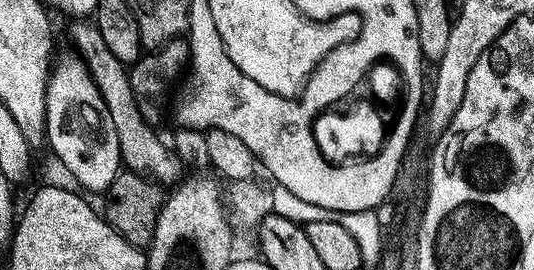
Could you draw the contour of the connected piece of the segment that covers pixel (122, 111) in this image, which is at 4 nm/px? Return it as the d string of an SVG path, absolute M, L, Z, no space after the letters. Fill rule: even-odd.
M76 21L72 27L72 43L81 59L88 67L90 77L98 85L100 96L108 109L108 116L118 133L120 158L127 170L145 176L161 185L172 185L181 178L182 164L175 151L167 142L164 143L156 136L156 131L144 120L140 112L141 100L137 99L136 91L132 88L132 76L129 68L102 41L102 33L96 28L95 22Z

